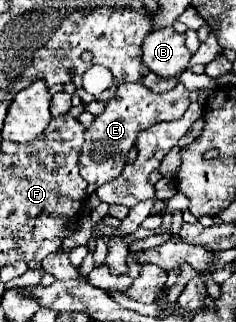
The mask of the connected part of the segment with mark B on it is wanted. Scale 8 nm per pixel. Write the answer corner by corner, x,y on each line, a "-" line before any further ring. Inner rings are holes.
160,27
150,31
142,41
142,63
158,77
178,77
192,57
184,41
186,41
186,35
176,33
172,27

